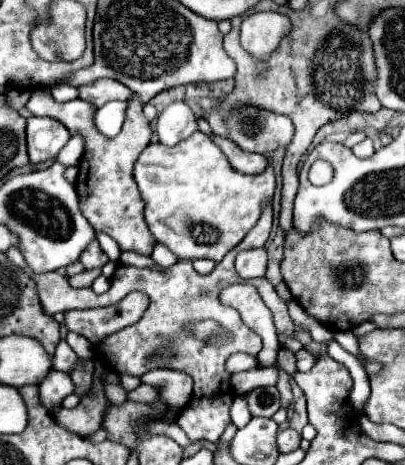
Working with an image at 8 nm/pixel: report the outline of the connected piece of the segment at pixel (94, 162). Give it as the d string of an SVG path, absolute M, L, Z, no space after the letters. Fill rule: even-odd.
M32 92L26 108L34 114L34 116L50 116L56 118L58 122L62 122L72 134L78 132L84 136L86 140L86 150L84 156L78 164L78 180L76 180L76 190L80 196L80 210L86 216L86 220L96 228L106 232L108 236L112 236L120 250L134 250L138 254L150 254L152 246L156 244L156 240L152 238L142 210L144 210L144 202L140 198L140 192L136 188L136 182L132 178L132 168L134 162L138 160L140 152L148 146L150 138L152 138L152 130L148 126L148 120L142 114L142 102L140 98L134 94L132 100L128 100L128 108L126 108L126 120L124 126L116 138L106 138L102 134L98 134L98 130L94 128L92 116L94 116L94 106L86 104L82 100L72 100L72 102L64 102L58 104L52 100L50 94L46 92Z

